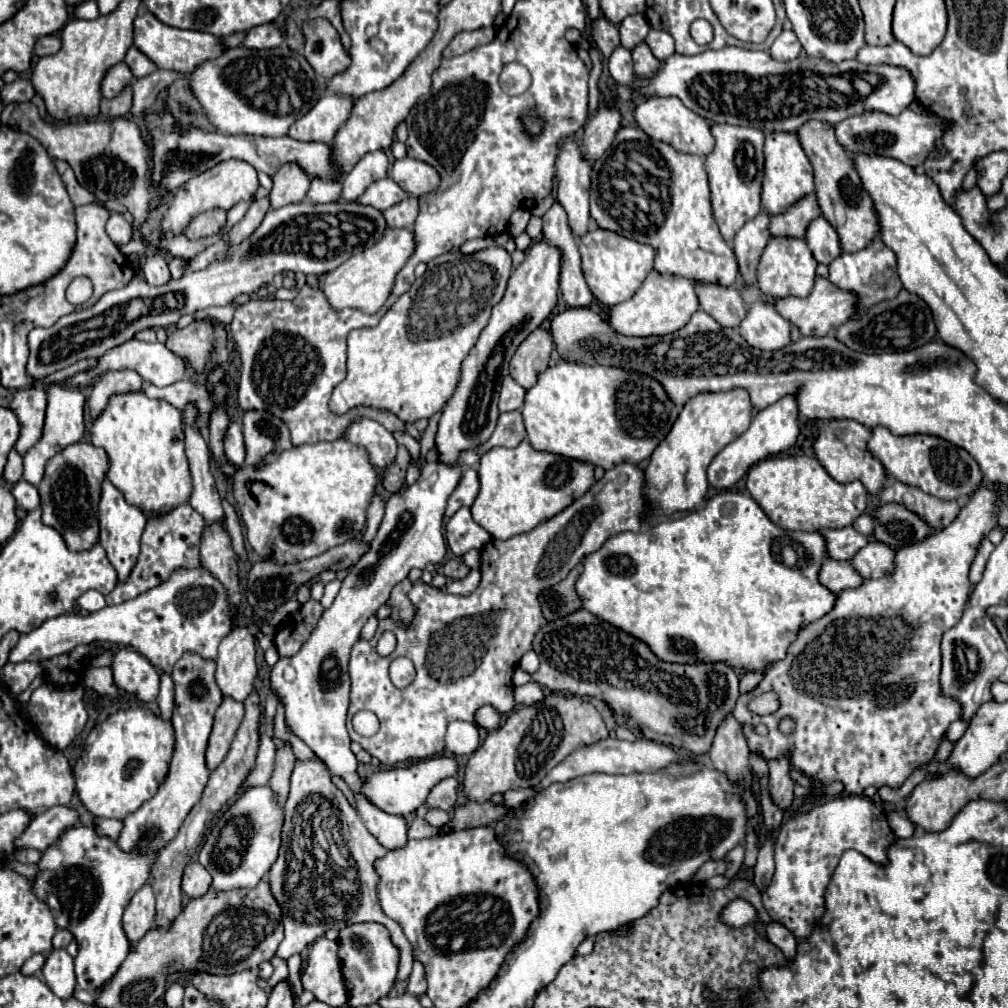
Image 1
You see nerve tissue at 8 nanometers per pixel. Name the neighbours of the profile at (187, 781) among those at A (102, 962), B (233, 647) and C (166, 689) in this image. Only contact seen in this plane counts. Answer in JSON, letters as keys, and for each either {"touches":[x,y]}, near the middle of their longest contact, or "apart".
{"A":{"touches":[135,848]},"B":{"touches":[216,681]},"C":{"touches":[174,696]}}

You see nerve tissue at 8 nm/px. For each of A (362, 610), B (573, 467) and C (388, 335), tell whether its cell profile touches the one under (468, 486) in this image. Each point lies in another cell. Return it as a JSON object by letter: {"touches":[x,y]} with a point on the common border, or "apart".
{"A":{"touches":[452,491]},"B":{"touches":[479,488]},"C":"apart"}

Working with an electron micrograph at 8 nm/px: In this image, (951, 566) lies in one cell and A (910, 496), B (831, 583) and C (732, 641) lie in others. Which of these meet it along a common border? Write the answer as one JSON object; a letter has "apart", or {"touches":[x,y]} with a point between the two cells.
{"A":{"touches":[952,521]},"B":{"touches":[850,587]},"C":{"touches":[799,630]}}

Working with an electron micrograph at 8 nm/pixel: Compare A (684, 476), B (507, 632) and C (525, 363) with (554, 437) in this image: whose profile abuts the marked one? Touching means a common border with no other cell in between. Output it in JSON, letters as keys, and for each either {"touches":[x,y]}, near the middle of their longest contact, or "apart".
{"A":{"touches":[667,433]},"B":{"touches":[621,463]},"C":{"touches":[535,377]}}

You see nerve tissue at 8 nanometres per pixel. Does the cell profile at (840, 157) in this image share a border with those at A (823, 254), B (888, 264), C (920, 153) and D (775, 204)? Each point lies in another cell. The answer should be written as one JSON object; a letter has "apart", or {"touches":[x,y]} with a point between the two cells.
{"A":{"touches":[833,229]},"B":{"touches":[861,248]},"C":{"touches":[839,142]},"D":{"touches":[807,159]}}

